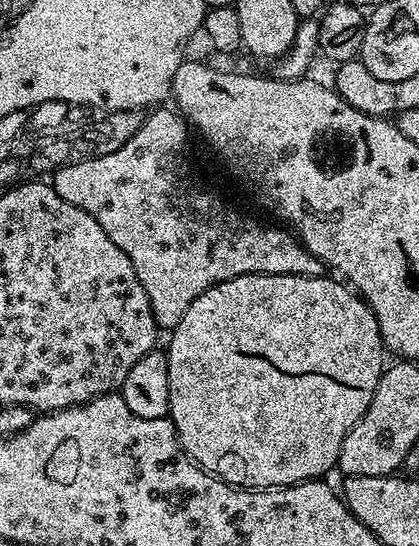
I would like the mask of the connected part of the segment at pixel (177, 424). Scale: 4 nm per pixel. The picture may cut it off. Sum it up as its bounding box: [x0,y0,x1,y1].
[167,274,387,490]

